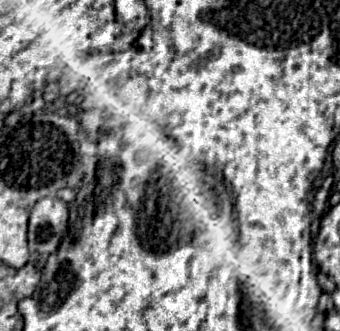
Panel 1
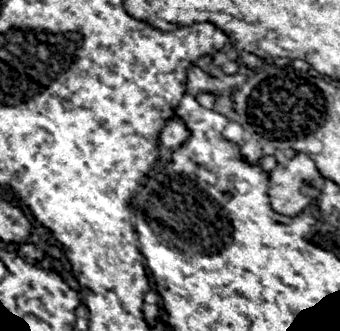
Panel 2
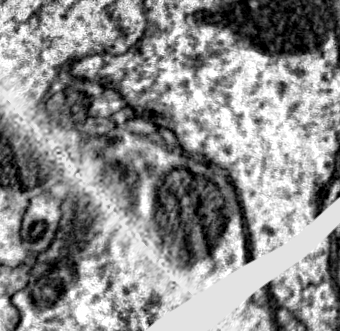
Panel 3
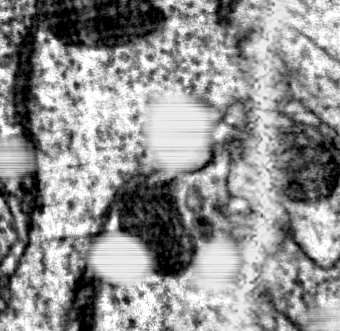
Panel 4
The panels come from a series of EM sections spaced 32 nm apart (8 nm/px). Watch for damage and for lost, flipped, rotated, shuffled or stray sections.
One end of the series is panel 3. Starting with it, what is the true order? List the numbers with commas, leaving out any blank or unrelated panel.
3, 1, 2, 4

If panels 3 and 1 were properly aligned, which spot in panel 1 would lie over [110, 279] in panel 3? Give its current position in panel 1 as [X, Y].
[112, 280]

